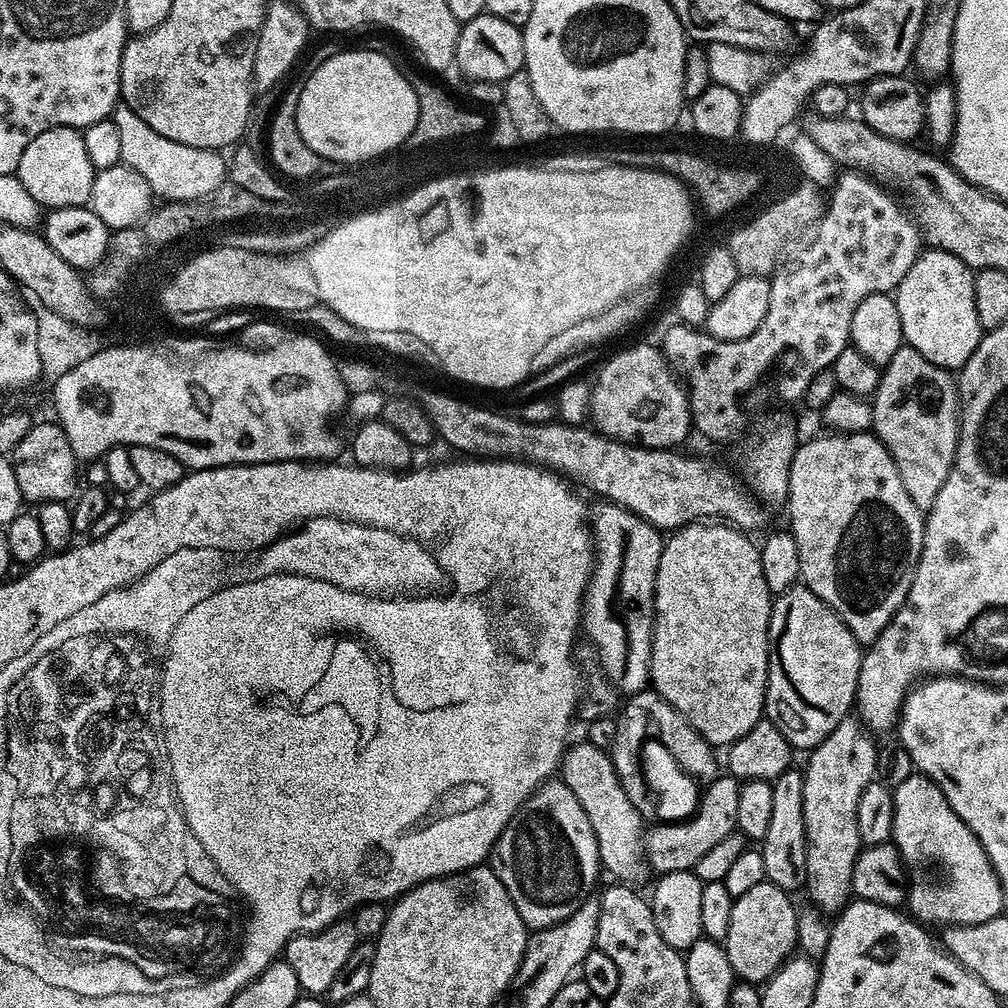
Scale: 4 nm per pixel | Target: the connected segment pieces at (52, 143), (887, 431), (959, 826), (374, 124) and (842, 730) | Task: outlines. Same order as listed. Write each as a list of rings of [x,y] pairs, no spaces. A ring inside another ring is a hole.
[[[42,134],[26,148],[19,162],[17,179],[40,206],[48,208],[80,208],[92,199],[94,169],[88,157],[88,145],[76,134]]]
[[[905,344],[898,354],[883,365],[880,374],[880,385],[871,397],[872,426],[871,431],[886,446],[886,450],[894,458],[900,471],[902,486],[906,486],[906,494],[922,510],[931,508],[934,498],[938,498],[938,490],[952,469],[952,459],[956,457],[956,438],[958,435],[958,384],[952,380],[945,369],[932,364],[918,350]]]
[[[915,774],[900,780],[896,788],[891,789],[892,798],[892,830],[891,843],[895,845],[901,861],[912,868],[924,868],[924,876],[928,880],[916,880],[912,889],[906,892],[906,904],[913,908],[913,913],[921,912],[928,920],[945,920],[955,926],[980,926],[991,922],[1001,915],[1003,894],[1000,880],[988,861],[986,850],[978,842],[978,838],[958,818],[958,814],[950,806],[950,802],[942,794],[942,790],[928,776]]]
[[[340,52],[322,61],[302,84],[296,111],[298,130],[306,146],[310,146],[321,161],[360,160],[372,152],[384,152],[384,147],[397,144],[400,136],[407,134],[411,120],[416,119],[417,100],[414,86],[399,67],[396,69],[390,57],[380,52]]]
[[[845,718],[839,720],[832,729],[828,731],[820,744],[811,749],[808,765],[802,768],[804,778],[804,867],[803,875],[808,878],[808,892],[812,895],[811,903],[817,909],[836,914],[849,903],[851,882],[849,876],[852,864],[856,860],[858,851],[862,846],[862,839],[857,824],[857,807],[860,796],[864,789],[874,780],[878,772],[877,767],[877,741],[872,741],[869,729],[859,719]]]

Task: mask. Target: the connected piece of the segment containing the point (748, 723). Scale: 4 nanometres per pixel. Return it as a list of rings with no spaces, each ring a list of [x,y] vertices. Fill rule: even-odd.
[[[724,522],[691,523],[671,533],[664,540],[664,549],[660,551],[658,574],[656,575],[656,599],[654,601],[654,623],[652,626],[652,671],[651,687],[663,700],[670,702],[691,722],[696,730],[708,739],[713,746],[727,746],[746,734],[764,716],[764,691],[768,685],[768,623],[772,613],[774,594],[766,586],[762,574],[760,550],[751,535]]]

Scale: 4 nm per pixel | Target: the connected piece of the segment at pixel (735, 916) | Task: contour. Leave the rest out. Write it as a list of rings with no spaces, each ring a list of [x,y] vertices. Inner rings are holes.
[[[771,882],[751,884],[742,895],[735,897],[730,910],[728,932],[722,938],[724,951],[732,964],[733,973],[741,981],[765,981],[778,968],[796,939],[797,909],[787,891]]]

